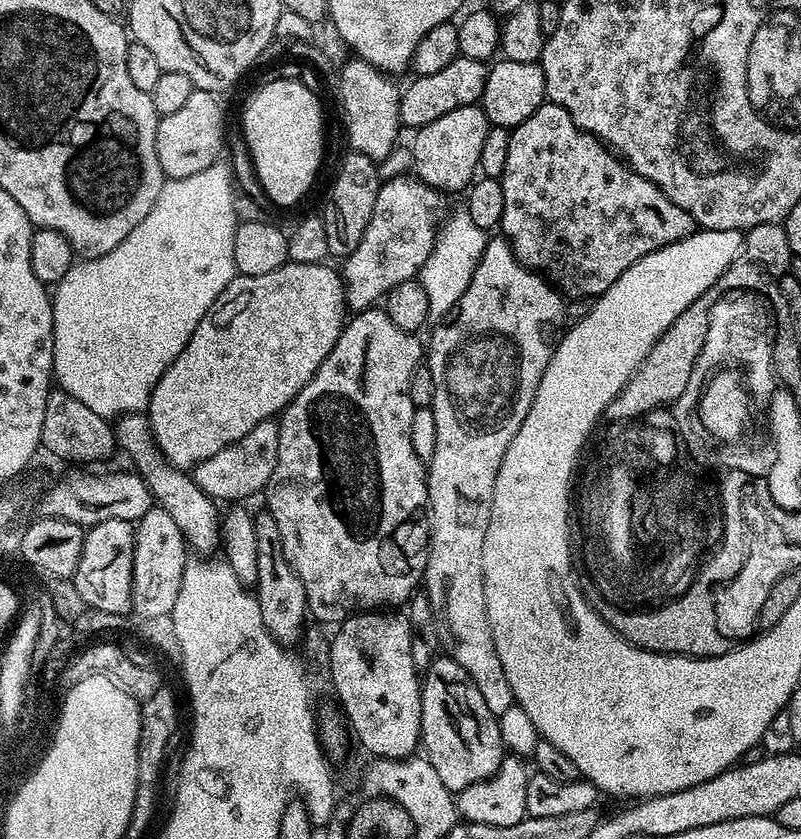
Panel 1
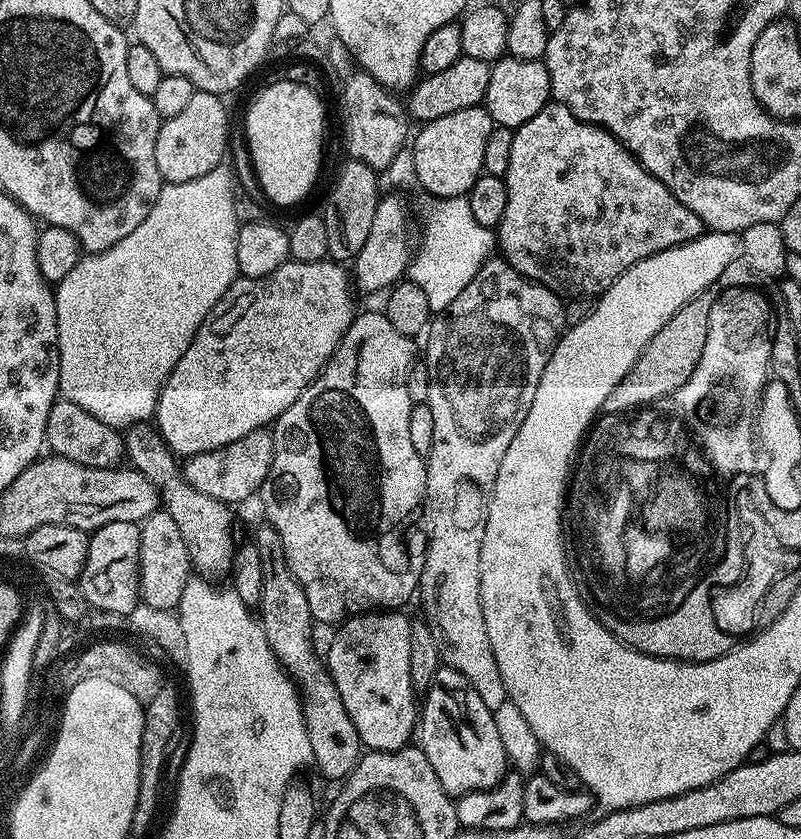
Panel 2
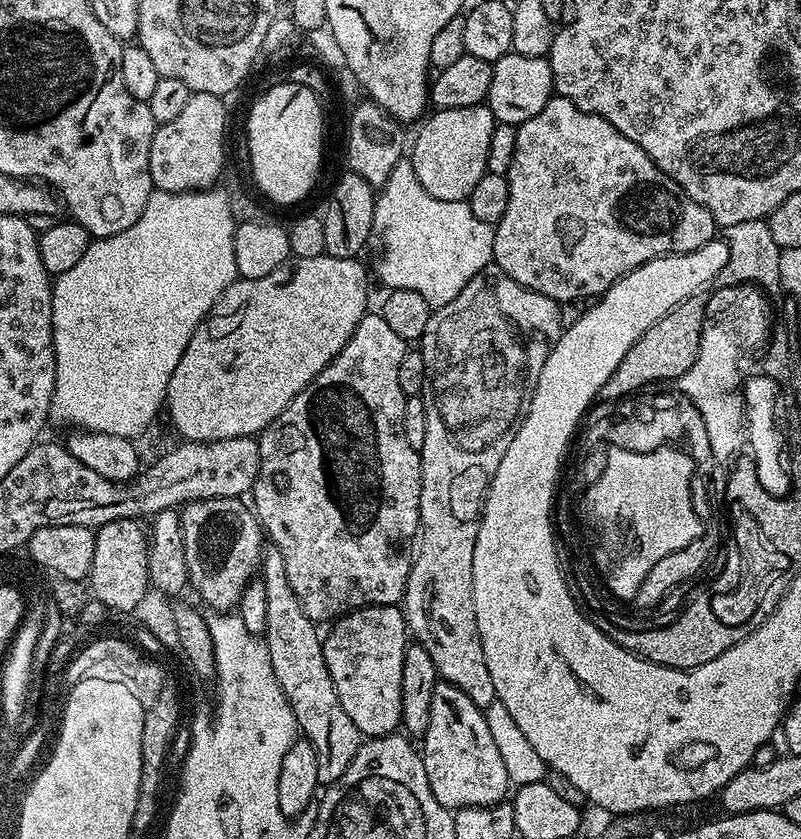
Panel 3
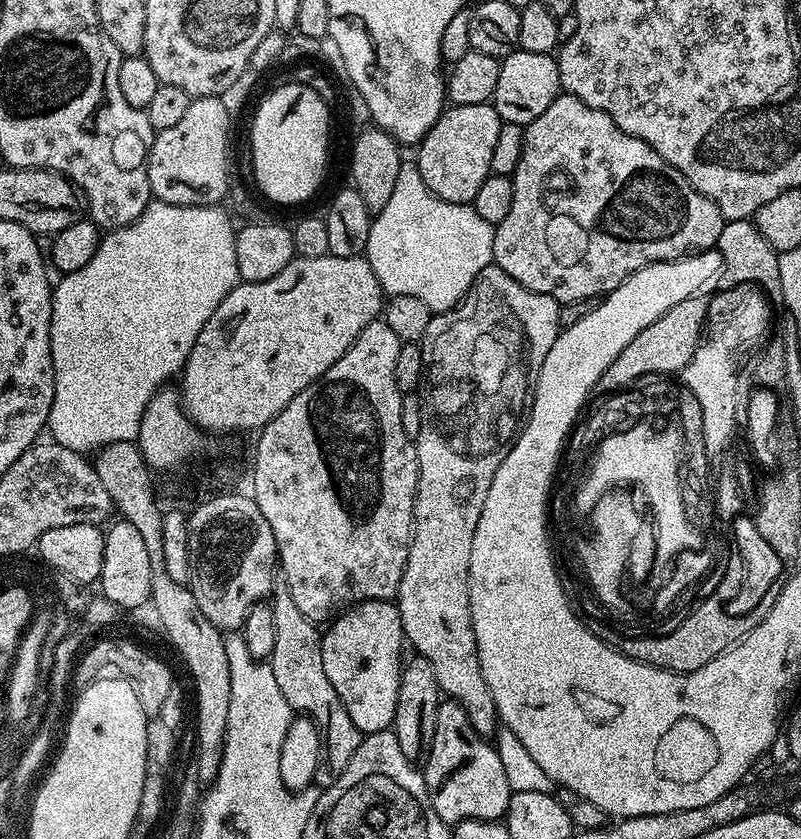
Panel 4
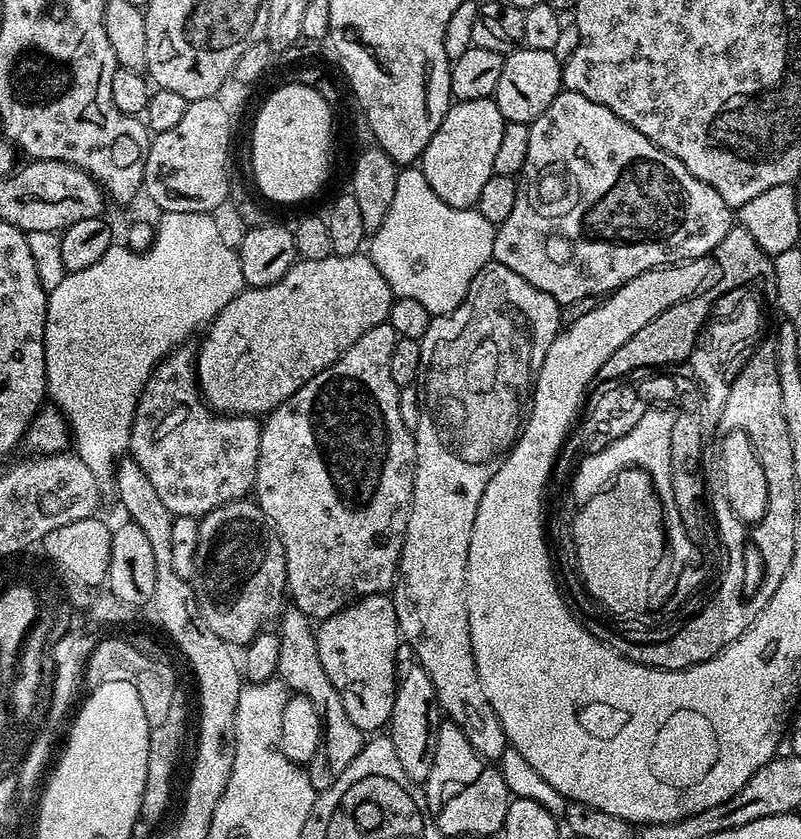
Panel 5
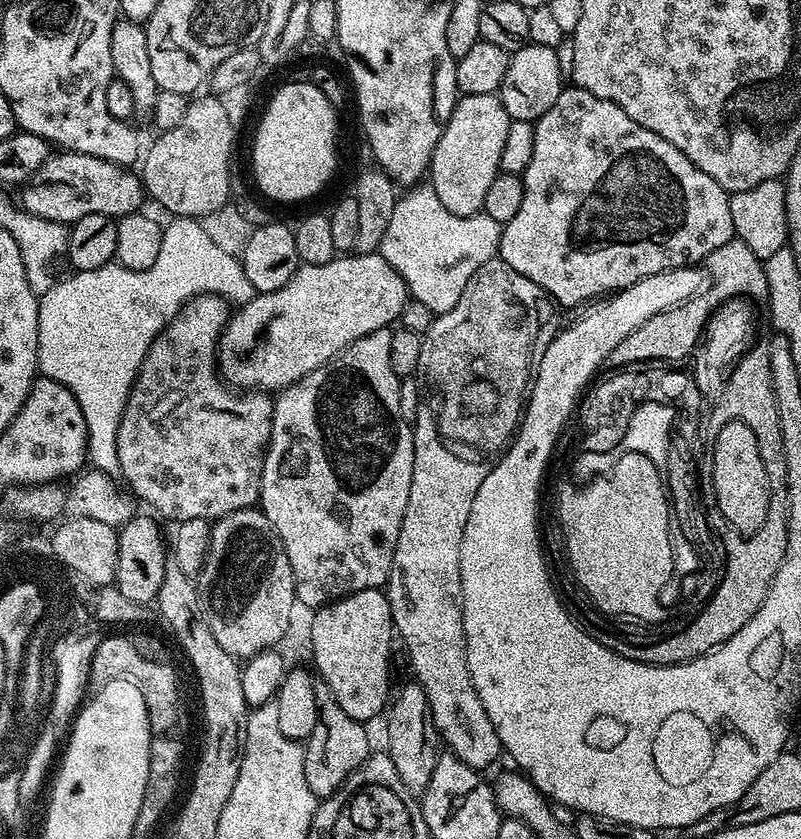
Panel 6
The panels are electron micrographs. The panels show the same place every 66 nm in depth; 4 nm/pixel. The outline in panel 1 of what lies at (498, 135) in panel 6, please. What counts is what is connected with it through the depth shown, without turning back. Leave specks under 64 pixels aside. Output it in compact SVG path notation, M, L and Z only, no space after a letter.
M471 104L470 106L458 106L458 110L450 110L450 114L442 114L442 118L434 118L434 122L415 129L413 136L416 137L410 141L412 168L415 175L423 184L429 184L431 188L435 188L444 194L456 192L459 188L460 191L467 189L480 167L482 138L486 138L489 127L490 125L483 108L479 104Z

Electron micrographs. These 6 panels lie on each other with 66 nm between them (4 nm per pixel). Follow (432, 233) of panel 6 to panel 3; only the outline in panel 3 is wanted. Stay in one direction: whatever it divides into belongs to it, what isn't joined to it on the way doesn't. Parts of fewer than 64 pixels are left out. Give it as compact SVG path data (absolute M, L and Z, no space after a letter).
M411 159L399 160L390 174L390 178L379 189L374 206L373 237L380 239L380 261L376 264L376 272L385 284L385 289L418 290L422 298L434 310L454 302L458 294L479 272L485 271L493 263L492 234L493 225L478 222L474 218L474 210L470 210L467 200L458 202L442 202L442 198L434 198L434 194L426 194L422 182L418 182L418 174L414 174Z

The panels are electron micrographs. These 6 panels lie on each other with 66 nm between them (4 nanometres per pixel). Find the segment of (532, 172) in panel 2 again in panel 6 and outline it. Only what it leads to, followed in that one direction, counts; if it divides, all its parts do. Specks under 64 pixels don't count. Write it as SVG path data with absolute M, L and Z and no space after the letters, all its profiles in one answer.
M565 86L560 89L558 102L554 102L554 106L550 106L550 110L546 110L546 114L542 114L535 121L535 126L534 154L530 157L530 166L526 166L522 173L522 207L518 214L514 214L514 218L510 218L510 222L501 227L498 256L506 262L506 266L514 266L518 274L526 274L526 278L530 278L530 282L547 292L557 305L564 308L576 308L584 303L587 305L597 298L615 294L621 288L628 288L642 278L650 278L650 274L662 274L666 270L699 265L707 261L711 252L718 250L718 246L726 246L726 242L734 238L734 222L730 222L729 193L722 186L718 186L718 182L714 182L710 174L698 170L698 166L694 166L694 162L690 162L690 158L686 158L686 154L682 154L678 146L670 146L670 142L654 134L654 130L638 126L638 122L634 122L634 118L630 118L630 114L626 114L622 106L614 106L614 102L606 102L606 98L598 98L598 94L590 94L590 90L585 88Z

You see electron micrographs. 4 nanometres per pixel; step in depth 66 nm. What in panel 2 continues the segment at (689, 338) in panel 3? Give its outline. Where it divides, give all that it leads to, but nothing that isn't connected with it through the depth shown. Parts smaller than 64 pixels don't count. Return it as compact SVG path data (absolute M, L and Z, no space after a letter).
M711 291L699 292L690 302L686 302L650 338L651 347L648 347L640 363L634 362L632 369L617 382L617 390L611 398L606 398L607 408L619 408L627 411L640 405L655 405L663 401L663 396L671 397L694 374L694 366L698 366L698 358L702 354L702 346L706 346L706 330L710 318L710 306L714 296Z

